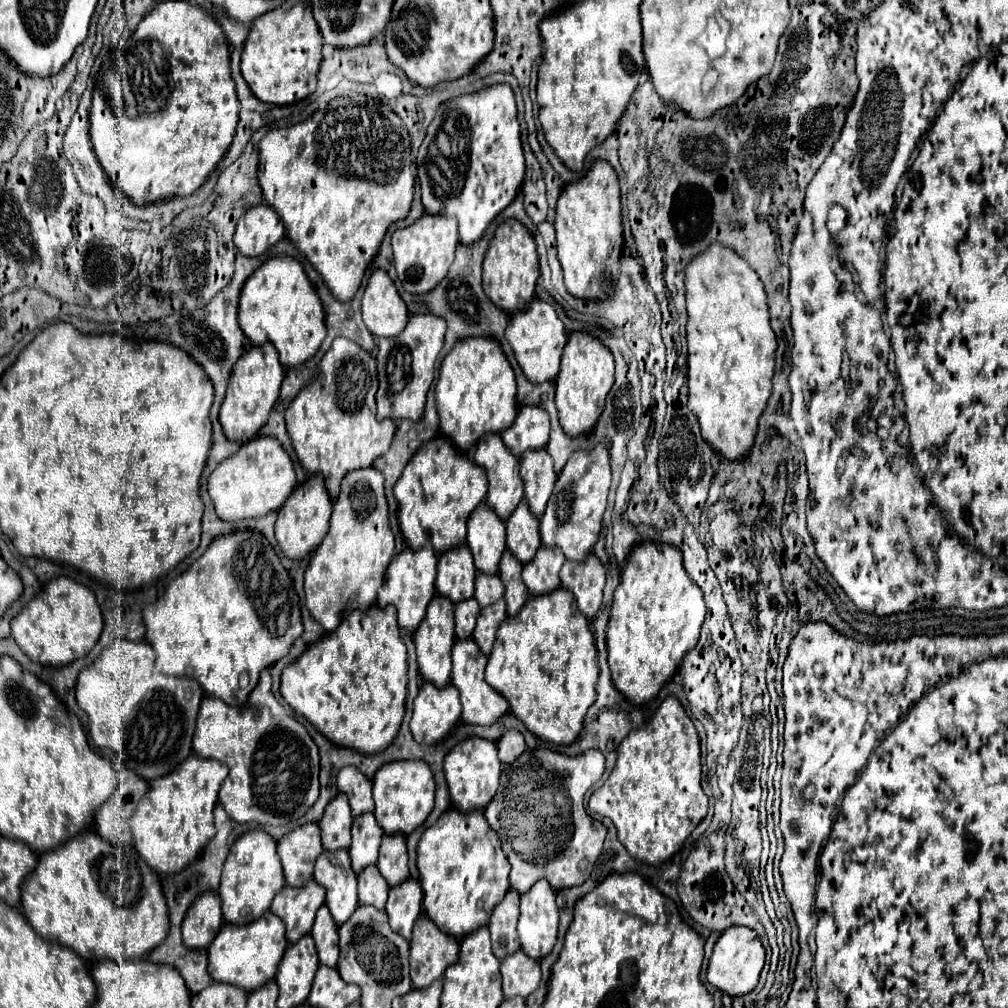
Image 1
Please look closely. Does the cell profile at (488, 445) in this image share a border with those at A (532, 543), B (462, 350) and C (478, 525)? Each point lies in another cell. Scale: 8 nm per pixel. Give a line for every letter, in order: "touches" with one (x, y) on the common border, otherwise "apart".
A: touches (514, 510)
B: touches (486, 434)
C: touches (494, 511)

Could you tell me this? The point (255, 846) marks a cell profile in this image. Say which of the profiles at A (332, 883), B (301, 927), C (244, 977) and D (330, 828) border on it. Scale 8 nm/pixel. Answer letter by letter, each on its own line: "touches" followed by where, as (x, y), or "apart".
A: apart
B: touches (275, 895)
C: touches (246, 922)
D: apart

